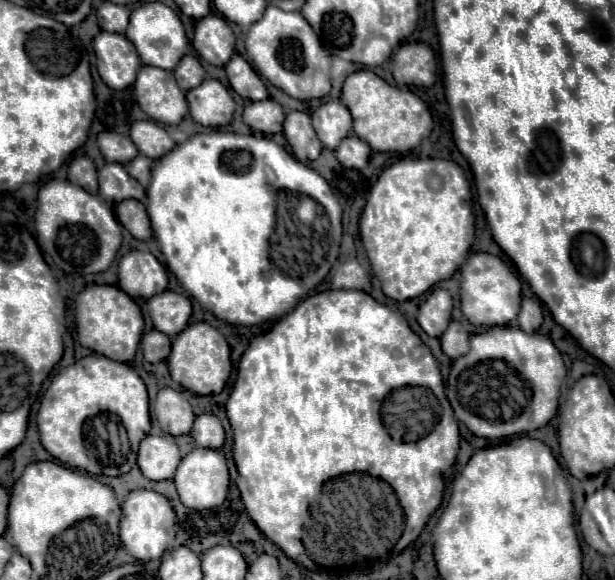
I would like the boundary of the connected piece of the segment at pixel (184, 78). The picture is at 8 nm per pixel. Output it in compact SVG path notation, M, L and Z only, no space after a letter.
M183 56L175 68L175 78L181 90L191 90L193 86L199 86L205 80L205 76L205 68L195 56Z

